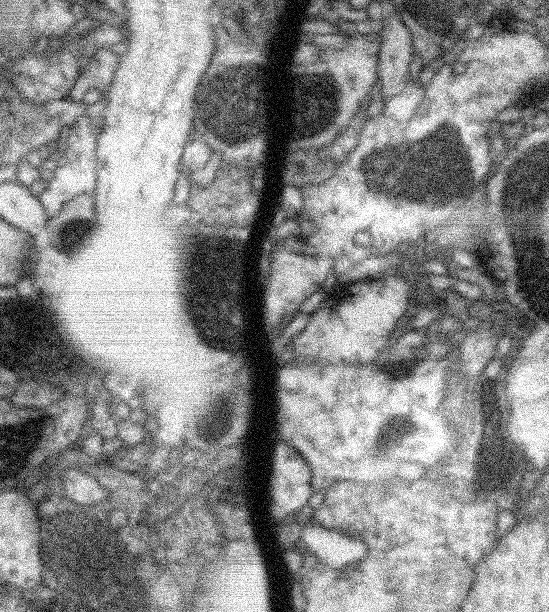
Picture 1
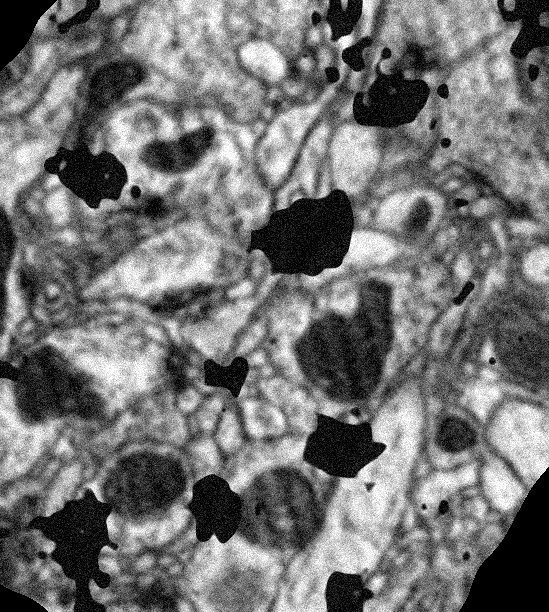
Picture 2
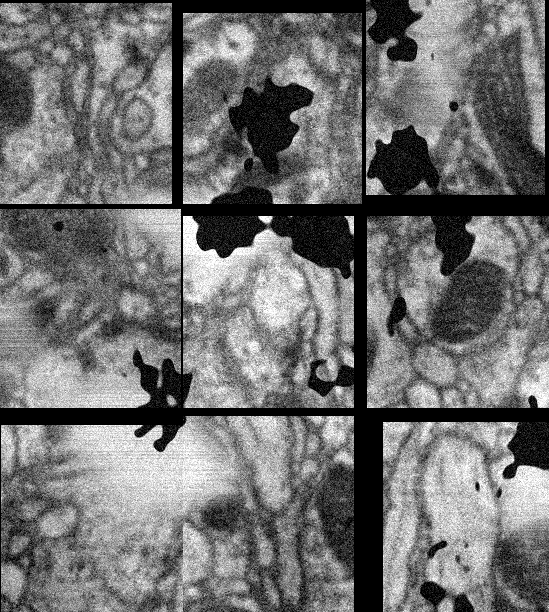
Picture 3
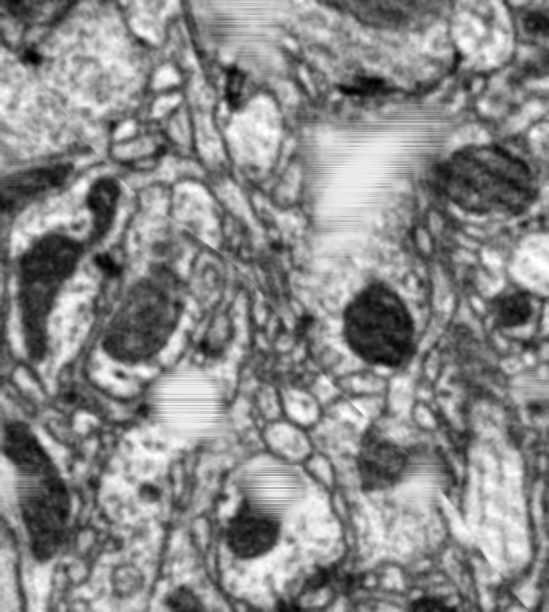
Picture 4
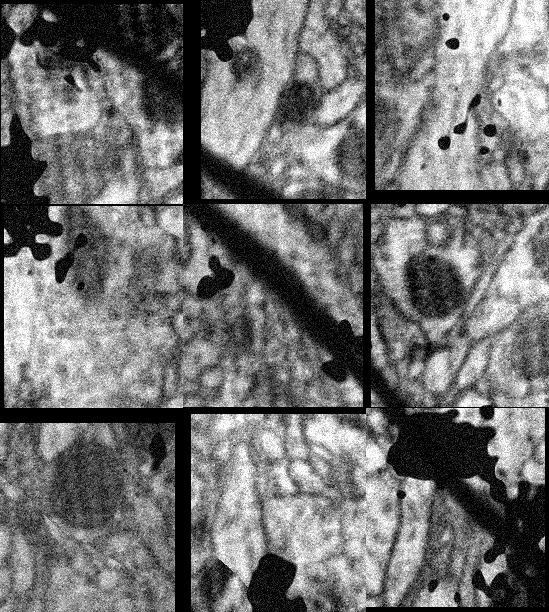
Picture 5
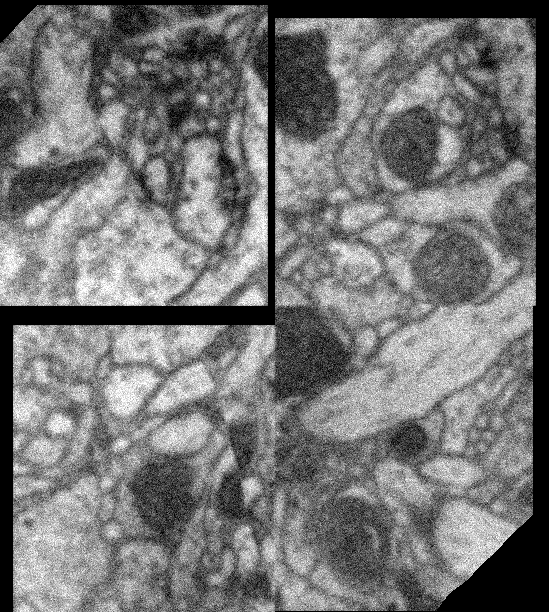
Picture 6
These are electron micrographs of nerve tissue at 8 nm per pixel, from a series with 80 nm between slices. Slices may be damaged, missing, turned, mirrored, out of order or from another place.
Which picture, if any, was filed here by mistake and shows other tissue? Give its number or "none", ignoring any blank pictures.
none

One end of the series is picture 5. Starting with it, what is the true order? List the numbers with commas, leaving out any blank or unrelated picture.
5, 6, 1, 2, 3, 4

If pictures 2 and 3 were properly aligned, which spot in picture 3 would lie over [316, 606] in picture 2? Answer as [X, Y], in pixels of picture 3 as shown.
[450, 505]

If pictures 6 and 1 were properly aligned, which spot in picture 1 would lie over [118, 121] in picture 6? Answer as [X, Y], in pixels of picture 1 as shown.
[467, 354]

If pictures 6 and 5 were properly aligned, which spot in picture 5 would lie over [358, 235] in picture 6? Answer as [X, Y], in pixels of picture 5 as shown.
[452, 394]

